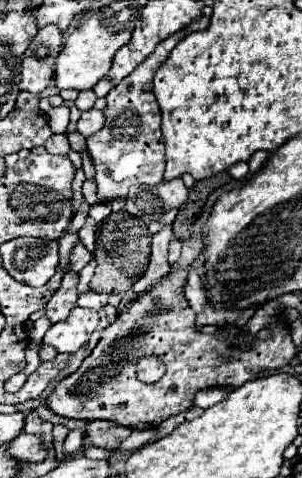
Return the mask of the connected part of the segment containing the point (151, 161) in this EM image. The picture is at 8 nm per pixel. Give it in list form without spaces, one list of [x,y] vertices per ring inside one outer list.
[[[200,17],[194,23],[186,25],[182,31],[176,31],[174,35],[166,37],[158,47],[146,57],[134,73],[130,73],[126,79],[122,79],[108,95],[106,95],[106,109],[104,127],[86,139],[88,153],[92,157],[92,163],[96,167],[96,197],[100,203],[106,203],[114,197],[126,197],[128,189],[134,185],[156,185],[162,181],[164,175],[164,143],[160,133],[160,107],[156,103],[156,97],[152,93],[152,77],[158,65],[168,57],[168,53],[174,49],[174,45],[184,39],[186,35],[206,29],[210,23],[208,17]]]

